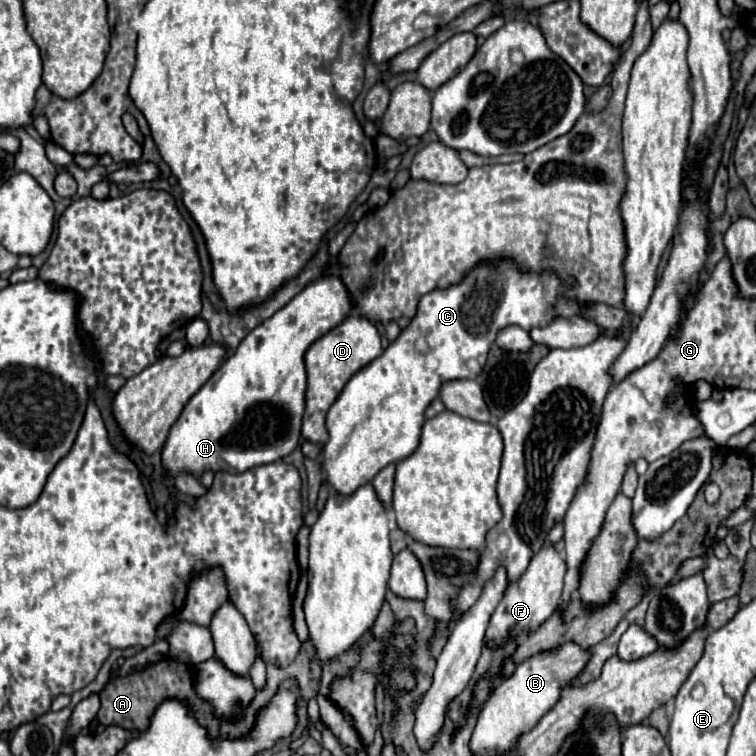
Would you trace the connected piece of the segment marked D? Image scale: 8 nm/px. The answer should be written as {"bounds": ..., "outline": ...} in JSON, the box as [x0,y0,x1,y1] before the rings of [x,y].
{"bounds":[302,316,382,444],"outline":[[[346,316],[336,328],[318,338],[306,352],[306,372],[308,372],[308,388],[306,388],[306,414],[302,424],[302,438],[308,442],[324,444],[328,440],[328,432],[324,426],[324,418],[328,408],[334,404],[346,382],[372,360],[382,354],[380,334],[378,330],[362,316]]]}

